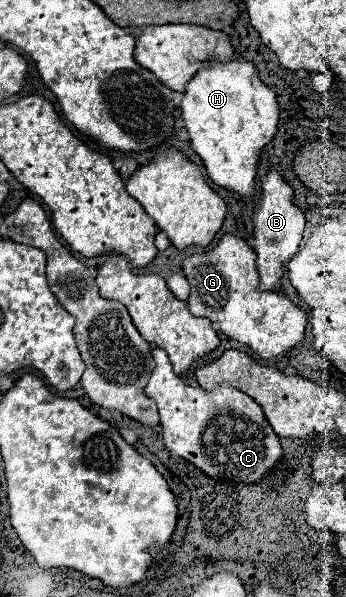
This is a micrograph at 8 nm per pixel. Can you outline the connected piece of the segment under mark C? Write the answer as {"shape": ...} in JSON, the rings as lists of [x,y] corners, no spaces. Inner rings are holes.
{"shape":[[[154,347],[152,357],[156,367],[144,391],[158,405],[162,439],[170,453],[194,463],[212,479],[236,479],[240,483],[260,481],[280,461],[278,435],[266,421],[264,411],[246,393],[226,383],[206,391],[196,379],[176,375],[164,349]]]}

